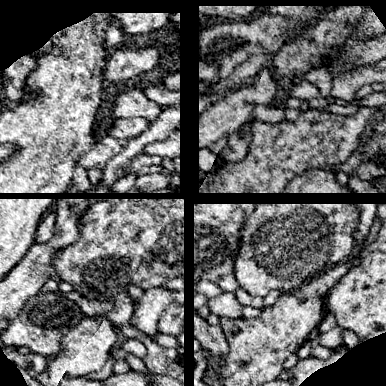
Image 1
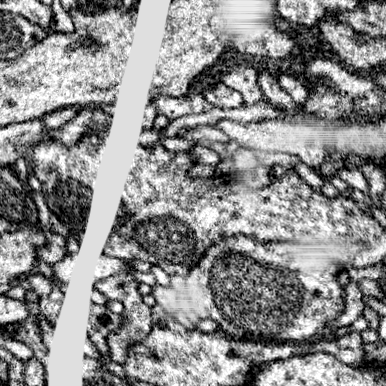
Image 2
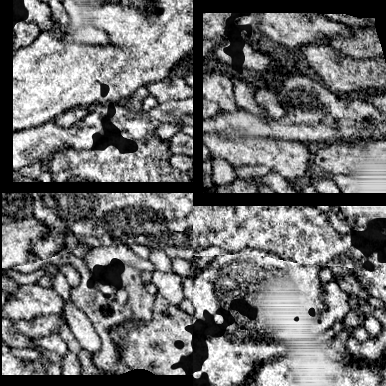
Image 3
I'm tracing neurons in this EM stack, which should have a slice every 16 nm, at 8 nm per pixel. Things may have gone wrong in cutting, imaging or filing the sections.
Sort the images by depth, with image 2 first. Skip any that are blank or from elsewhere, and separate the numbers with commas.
2, 1, 3

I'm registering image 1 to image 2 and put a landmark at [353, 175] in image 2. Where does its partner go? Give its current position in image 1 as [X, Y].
[304, 88]

